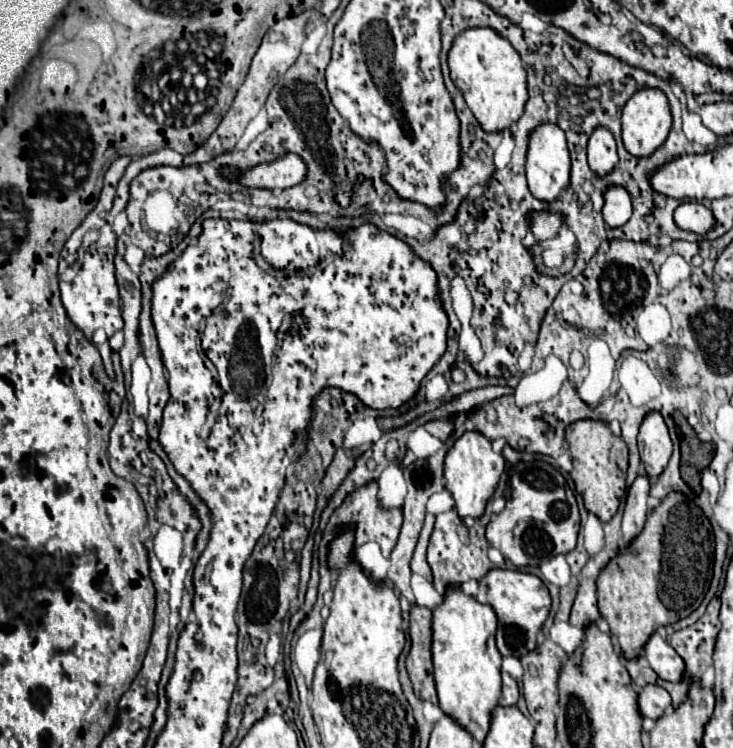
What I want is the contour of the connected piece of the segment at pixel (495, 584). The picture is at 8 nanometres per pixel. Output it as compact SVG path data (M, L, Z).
M489 570L485 578L479 580L477 602L491 606L497 614L497 648L501 656L521 658L537 648L537 634L551 610L549 590L537 576L519 570Z

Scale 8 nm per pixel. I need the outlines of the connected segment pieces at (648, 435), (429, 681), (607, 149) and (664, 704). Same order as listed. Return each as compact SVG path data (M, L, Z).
M651 412L639 430L639 454L641 454L641 462L645 466L645 474L653 480L657 476L661 476L661 472L665 470L669 458L671 458L671 438L667 432L667 426L661 418L661 414Z
M413 606L411 608L411 650L407 656L407 672L415 690L415 696L421 700L429 700L437 704L437 690L433 680L433 664L431 664L431 610Z
M597 128L591 134L589 146L587 146L587 158L593 174L607 176L609 172L613 172L619 158L617 158L617 146L613 140L613 134L607 128Z
M649 684L639 694L639 712L643 716L657 720L667 712L667 708L671 708L671 696L665 688Z

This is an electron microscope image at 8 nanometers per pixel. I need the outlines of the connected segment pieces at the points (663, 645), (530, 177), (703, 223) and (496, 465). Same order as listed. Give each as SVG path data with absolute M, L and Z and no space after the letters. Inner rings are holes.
M657 632L649 638L649 642L645 644L643 650L647 662L651 664L651 668L667 682L681 682L683 674L685 674L685 662L681 660L681 656L671 648L671 644L667 640L663 640Z
M541 124L531 132L529 138L529 152L527 152L527 182L529 190L537 200L553 202L561 190L569 186L569 172L571 172L571 158L567 150L565 132L557 124Z
M683 202L675 210L675 224L693 234L707 234L715 226L715 216L699 202Z
M465 432L445 456L445 488L455 500L457 514L465 518L479 518L485 512L487 500L493 496L499 476L505 468L501 454L491 450L491 442L479 432Z

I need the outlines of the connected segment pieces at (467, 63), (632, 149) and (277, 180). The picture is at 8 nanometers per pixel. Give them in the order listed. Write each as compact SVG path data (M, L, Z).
M469 28L461 36L457 36L453 42L453 48L449 50L449 70L451 70L453 84L461 90L467 106L471 108L473 116L477 118L477 122L481 124L481 128L485 132L503 132L515 120L521 118L525 102L529 98L527 96L527 72L523 68L523 62L521 62L521 56L517 54L517 50L505 38L501 38L495 30Z
M643 88L641 92L635 92L623 108L621 124L623 124L623 132L621 132L623 146L629 154L633 154L637 158L653 154L665 142L665 138L671 130L671 110L669 110L665 94L657 88Z
M287 154L287 156L277 158L275 162L257 164L255 168L245 170L241 174L237 174L231 168L225 168L223 174L231 180L239 180L245 186L283 190L283 188L291 188L299 184L307 174L307 166L297 154Z

